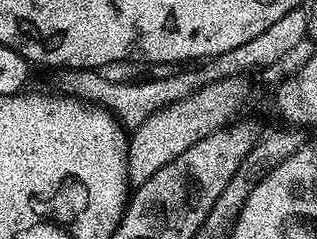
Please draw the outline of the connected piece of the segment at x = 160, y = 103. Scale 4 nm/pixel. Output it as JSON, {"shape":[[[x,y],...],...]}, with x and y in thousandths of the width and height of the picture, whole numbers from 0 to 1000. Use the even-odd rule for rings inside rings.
{"shape":[[[199,280],[177,301],[183,310],[174,322],[174,347],[196,402],[227,406],[237,418],[268,423],[274,435],[300,435],[328,452],[397,536],[423,540],[445,510],[454,510],[473,477],[543,439],[546,427],[565,427],[625,381],[615,368],[615,301],[603,280],[574,289],[580,293],[495,331],[388,347],[350,339],[344,326],[325,322],[322,301],[297,289]]]}

